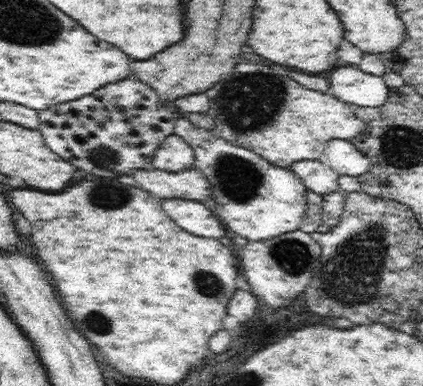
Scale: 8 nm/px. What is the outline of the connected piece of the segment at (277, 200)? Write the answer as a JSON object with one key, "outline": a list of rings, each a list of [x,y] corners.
{"outline":[[[186,117],[175,119],[175,134],[192,147],[195,155],[193,167],[199,169],[209,181],[213,191],[211,195],[217,203],[215,212],[218,213],[217,217],[225,227],[230,227],[234,233],[250,241],[266,240],[299,229],[306,213],[306,191],[308,189],[292,169],[274,165],[251,150],[238,147],[223,137],[214,135],[213,130],[194,125]]]}

